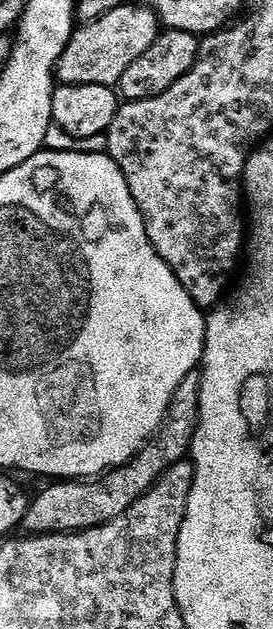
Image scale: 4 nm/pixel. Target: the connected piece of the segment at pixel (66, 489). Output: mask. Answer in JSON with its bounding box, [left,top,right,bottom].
[23,372,201,536]

